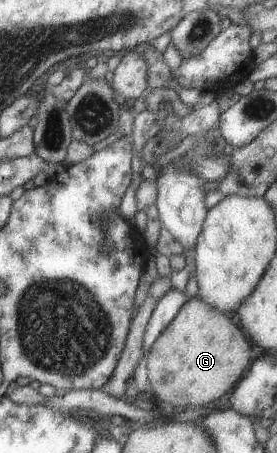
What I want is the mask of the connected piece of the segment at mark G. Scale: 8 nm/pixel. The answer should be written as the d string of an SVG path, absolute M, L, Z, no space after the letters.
M198 297L188 298L149 347L147 381L156 402L187 408L226 396L253 360L248 342L229 315Z

